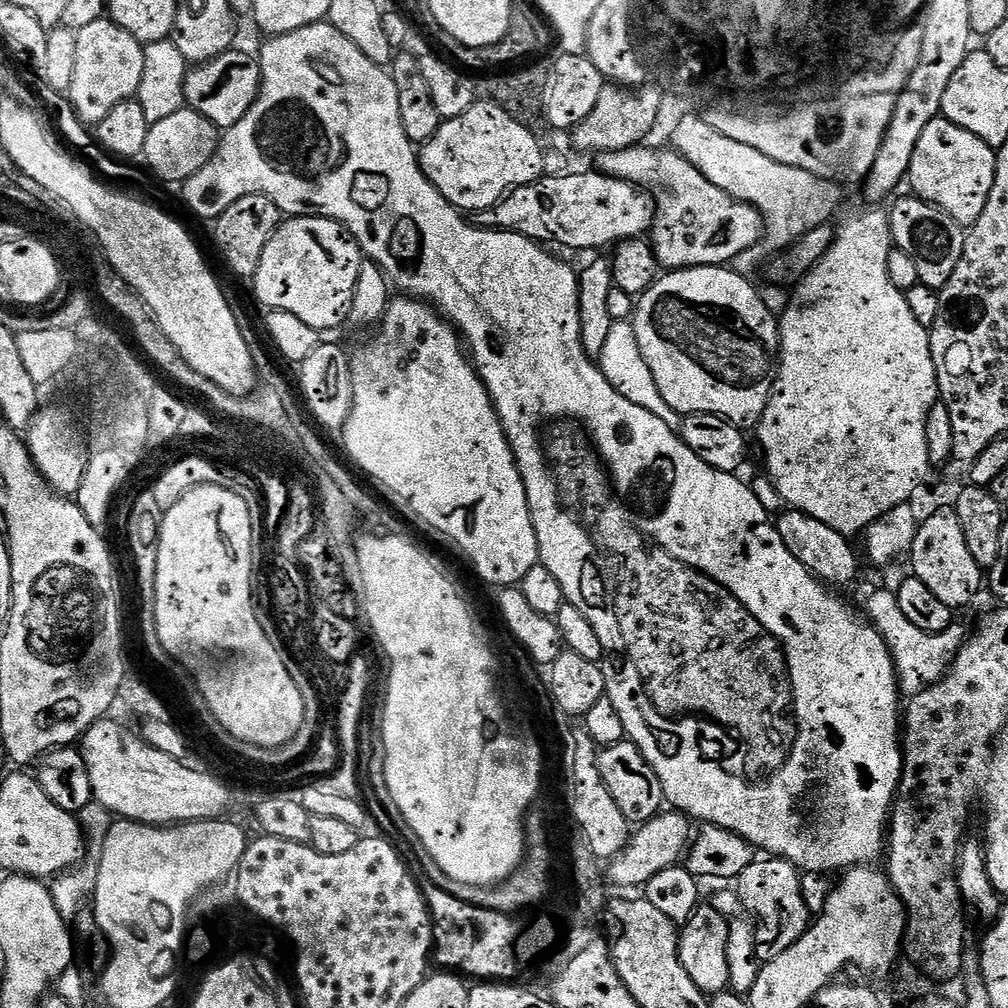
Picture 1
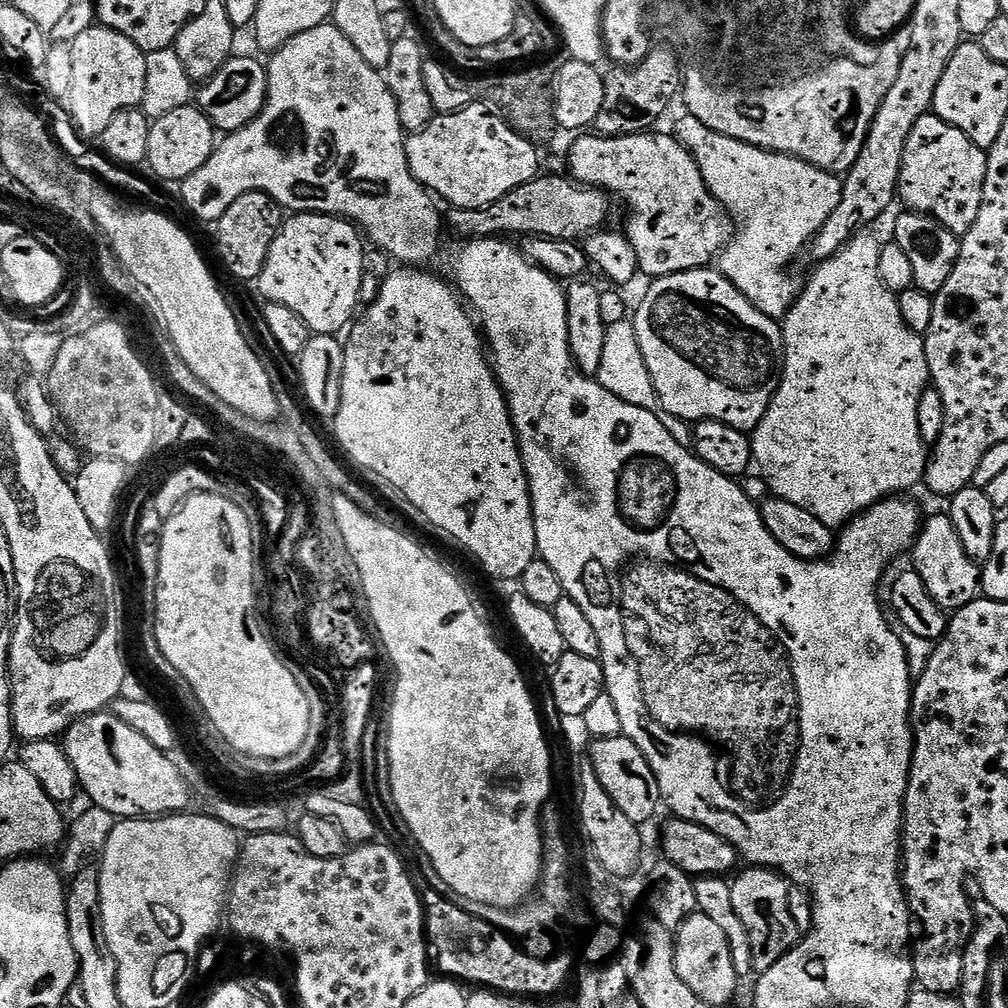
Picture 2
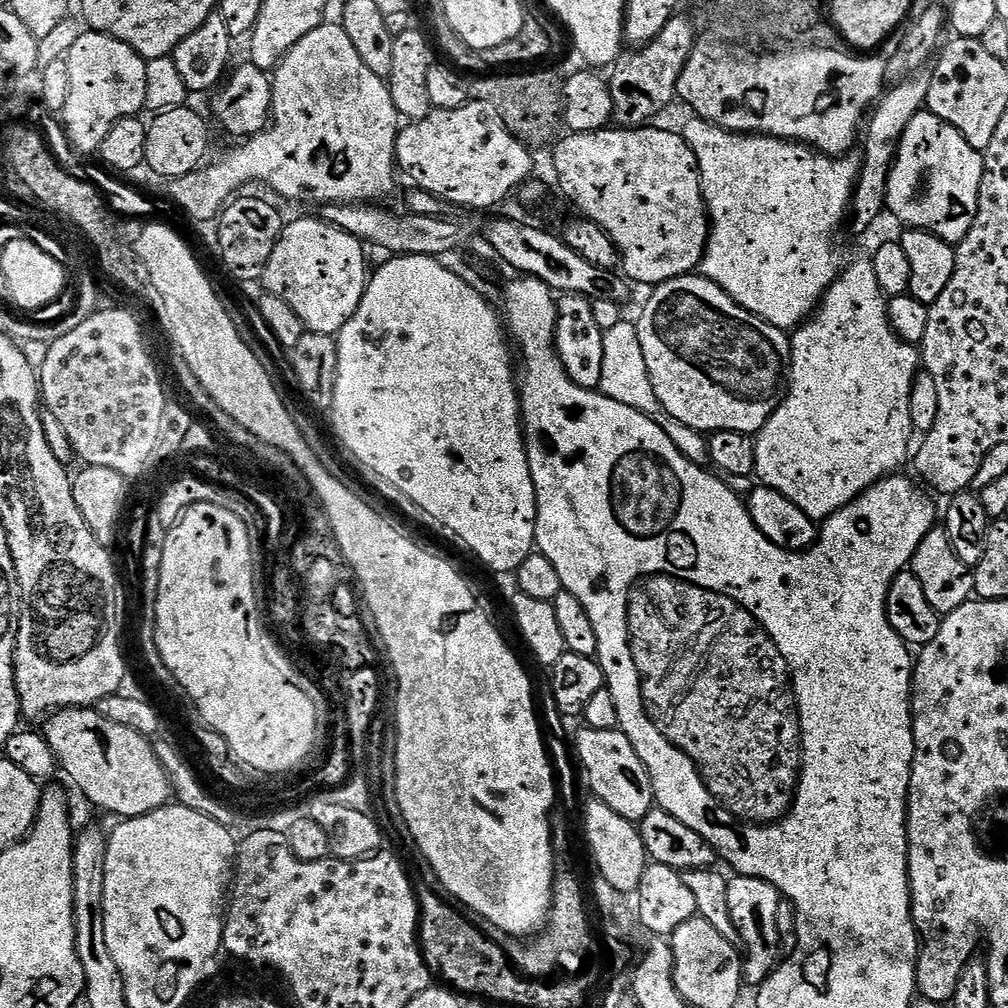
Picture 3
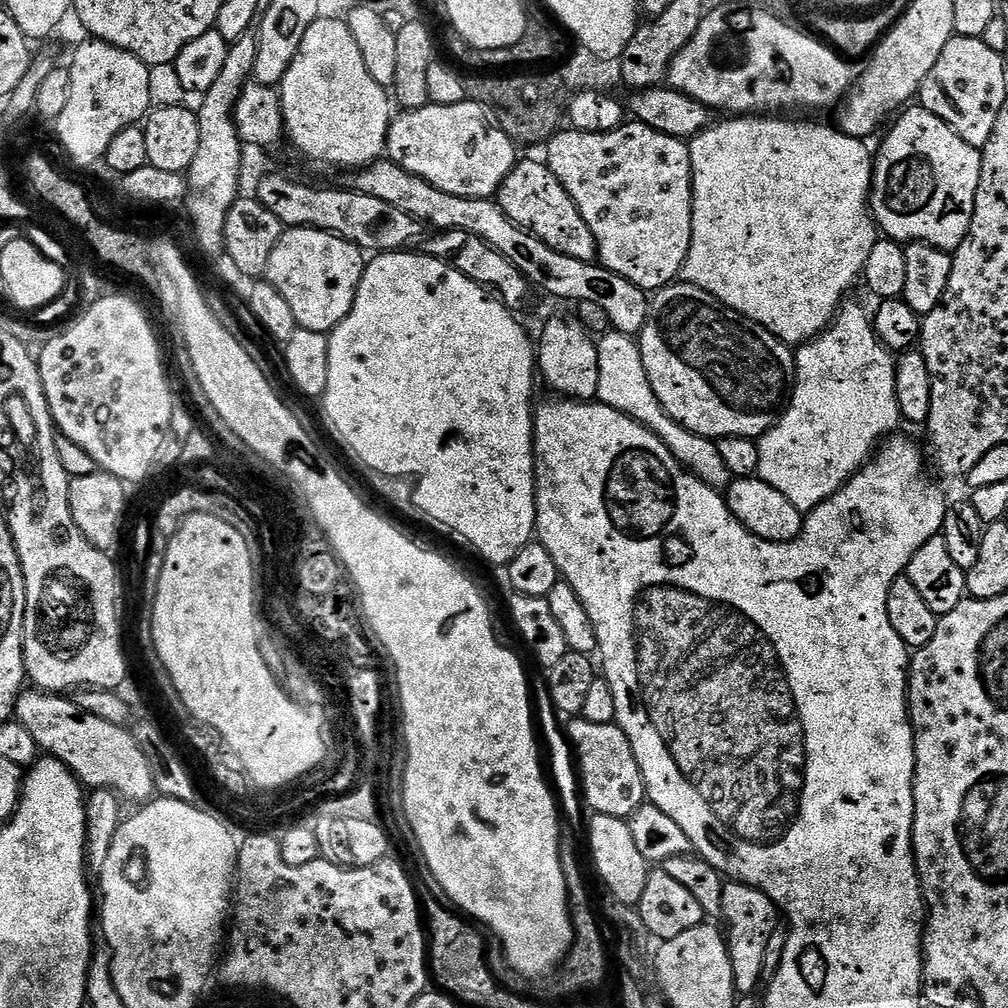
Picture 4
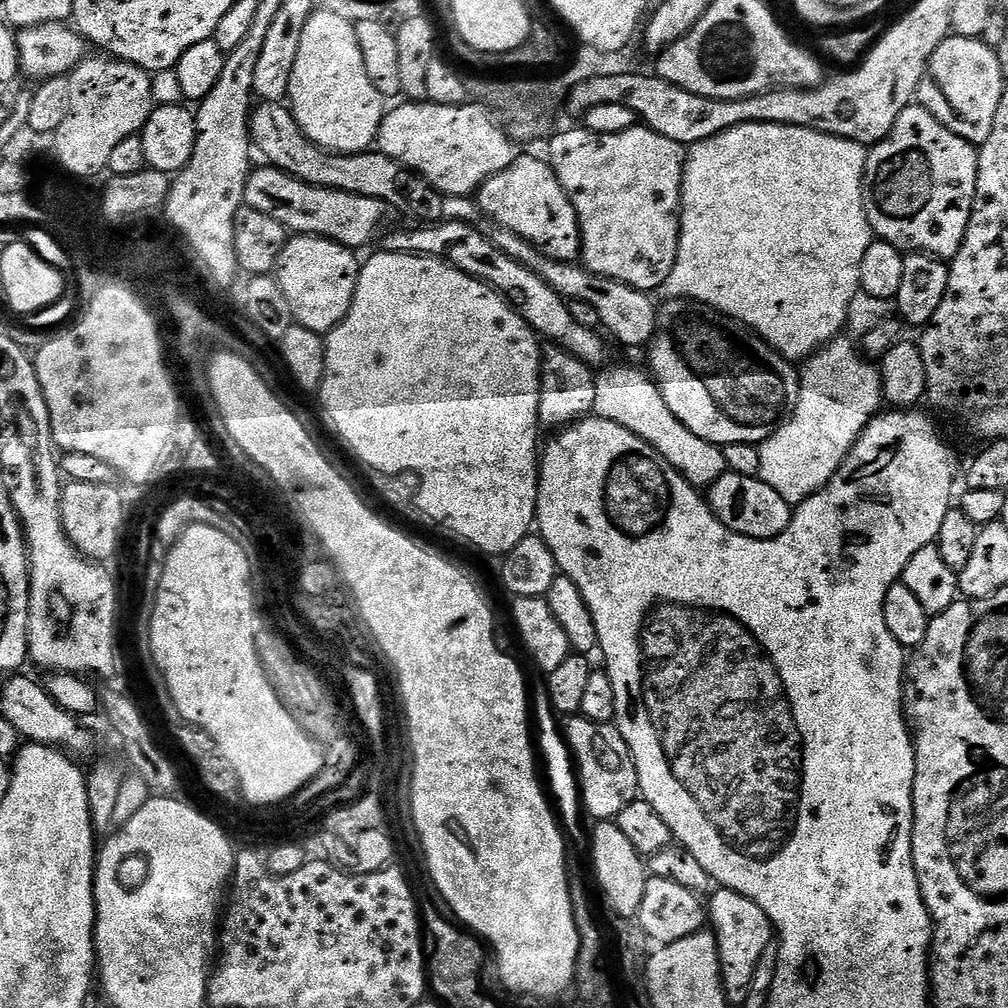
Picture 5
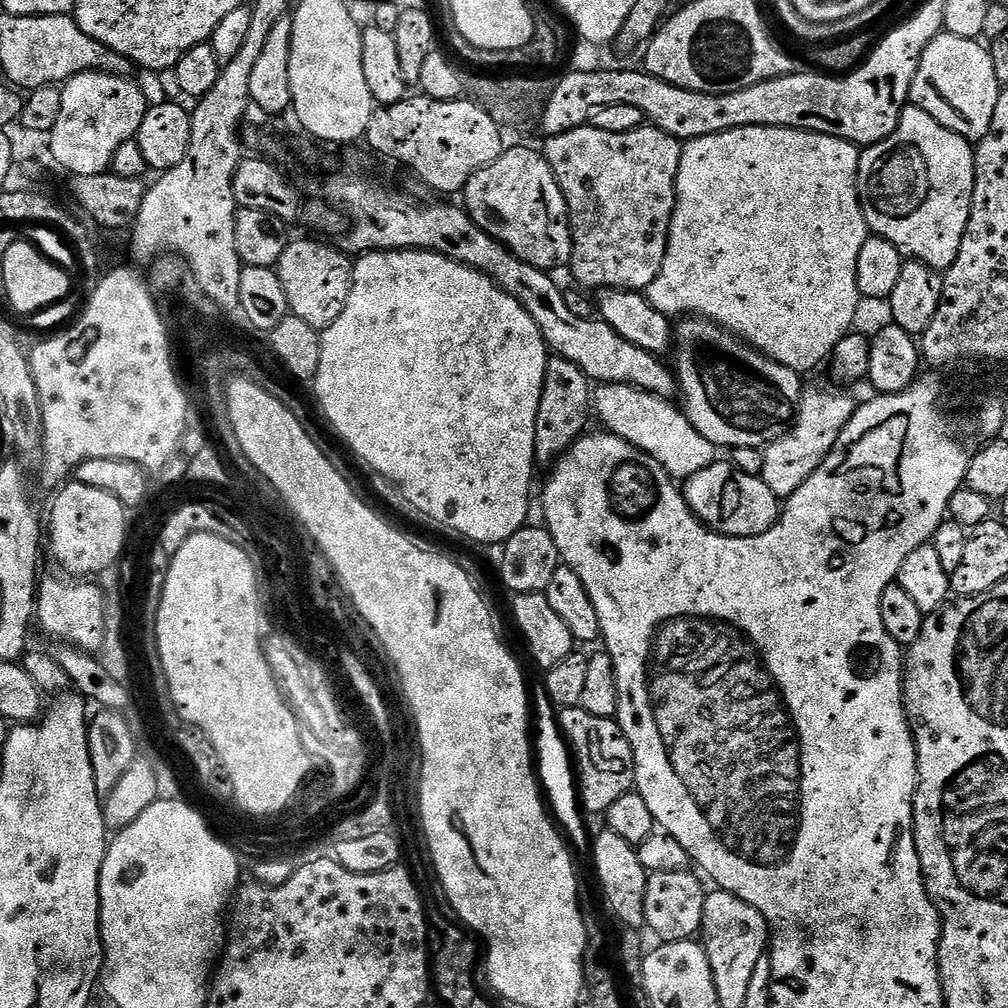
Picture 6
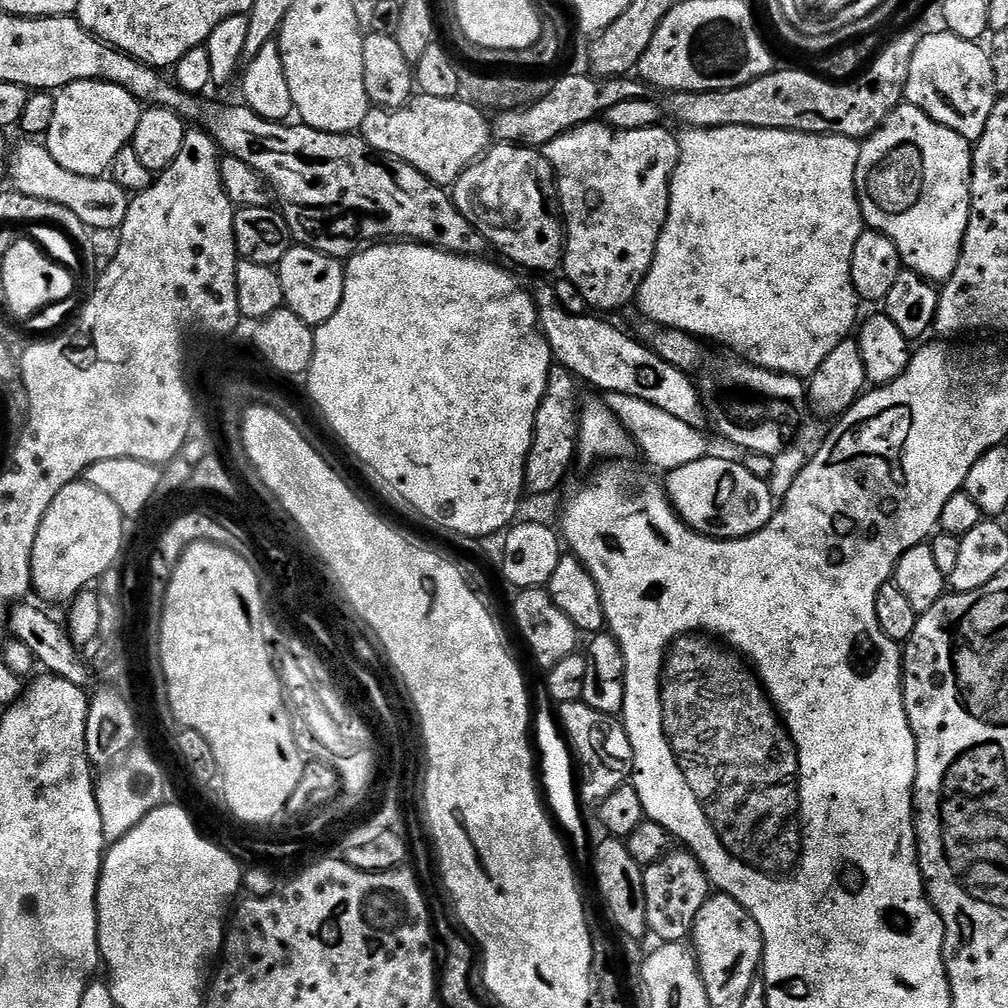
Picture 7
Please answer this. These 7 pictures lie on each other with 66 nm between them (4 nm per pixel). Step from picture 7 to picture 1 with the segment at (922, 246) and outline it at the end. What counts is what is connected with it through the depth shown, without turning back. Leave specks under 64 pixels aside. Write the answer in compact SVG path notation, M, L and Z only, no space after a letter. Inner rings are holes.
M937 118L922 130L918 146L914 146L914 158L910 158L910 170L906 177L911 195L938 206L954 222L971 226L978 222L982 210L986 210L986 198L994 186L997 149L991 148L982 138L954 126L954 122Z

